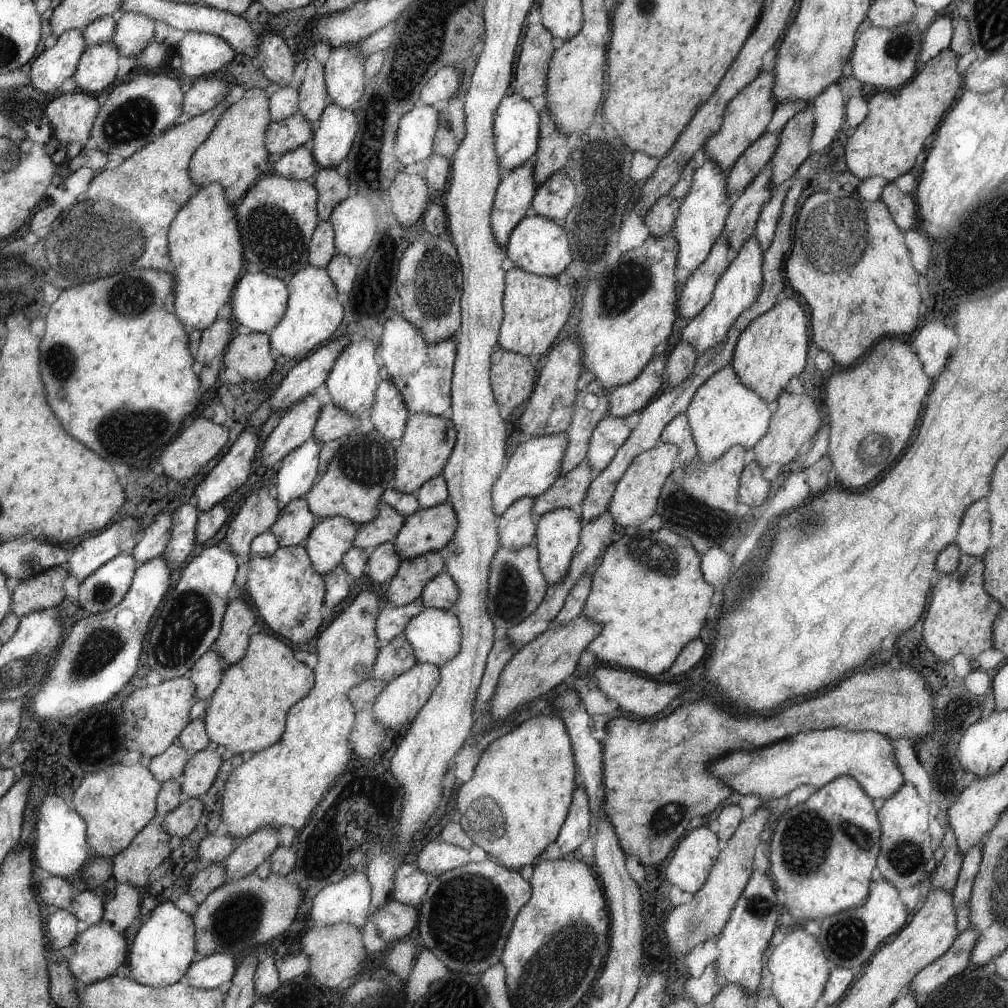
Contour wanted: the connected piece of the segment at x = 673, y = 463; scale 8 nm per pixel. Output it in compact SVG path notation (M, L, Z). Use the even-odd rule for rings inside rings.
M660 443L655 449L639 454L617 482L608 512L615 524L625 529L635 529L650 518L659 506L659 496L665 480L678 468L677 456L682 451L672 443Z

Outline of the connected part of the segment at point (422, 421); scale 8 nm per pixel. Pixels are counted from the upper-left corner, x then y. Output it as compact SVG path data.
M411 413L410 420L406 424L406 432L401 438L401 444L396 449L396 460L399 465L396 467L396 490L405 493L413 493L422 488L424 484L436 476L440 476L443 469L446 468L452 452L454 452L455 441L458 439L458 431L455 429L455 423L451 419L445 419L428 413Z

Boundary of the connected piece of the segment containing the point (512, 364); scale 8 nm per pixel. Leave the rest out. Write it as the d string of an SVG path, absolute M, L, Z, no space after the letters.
M501 348L492 357L491 375L496 402L500 406L514 410L530 400L532 388L535 388L536 370L528 357Z

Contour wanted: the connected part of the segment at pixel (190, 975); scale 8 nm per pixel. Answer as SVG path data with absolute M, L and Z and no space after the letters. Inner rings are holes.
M216 953L201 957L187 970L185 982L197 989L226 988L238 970L236 957Z

